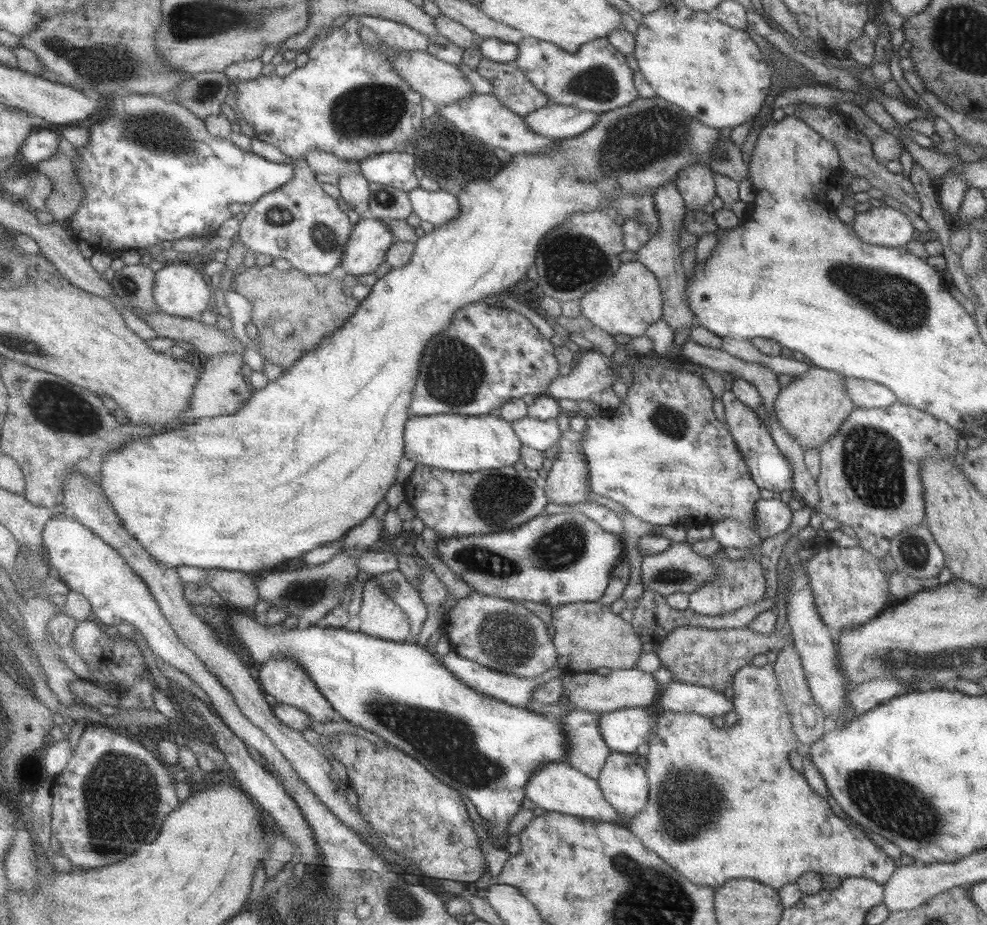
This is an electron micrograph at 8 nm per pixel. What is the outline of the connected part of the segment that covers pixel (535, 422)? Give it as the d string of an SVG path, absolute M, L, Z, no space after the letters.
M528 416L524 420L516 420L515 430L525 445L542 452L558 447L562 440L562 428L558 418L545 422Z

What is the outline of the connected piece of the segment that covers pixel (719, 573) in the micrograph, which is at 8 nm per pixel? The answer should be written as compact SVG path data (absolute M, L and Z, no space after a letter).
M724 548L711 556L715 577L690 593L689 608L704 616L720 616L738 610L741 606L760 604L766 596L766 578L760 561L754 559L730 560Z

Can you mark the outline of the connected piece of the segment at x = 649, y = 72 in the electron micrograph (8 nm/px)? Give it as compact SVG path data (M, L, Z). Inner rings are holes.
M682 3L663 5L645 14L638 22L634 58L639 71L653 88L656 96L678 104L682 110L701 120L709 127L734 127L756 118L765 103L771 87L771 72L764 54L747 30L728 26L712 18L709 12L695 11Z

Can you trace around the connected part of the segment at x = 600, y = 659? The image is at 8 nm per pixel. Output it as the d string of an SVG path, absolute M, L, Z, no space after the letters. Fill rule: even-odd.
M602 601L570 603L554 608L552 616L562 669L571 673L594 673L599 668L636 669L640 654L644 652L642 641L631 623L615 614L610 605Z

